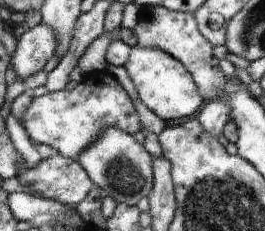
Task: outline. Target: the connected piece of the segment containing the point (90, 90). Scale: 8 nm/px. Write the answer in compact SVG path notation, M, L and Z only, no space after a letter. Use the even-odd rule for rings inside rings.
M104 69L102 70L102 83L87 78L72 90L49 92L45 96L35 98L32 107L28 109L28 113L24 117L23 127L35 145L40 145L40 143L48 144L55 147L60 154L78 160L88 147L94 145L94 141L98 141L104 135L106 127L116 127L126 131L126 133L133 134L141 131L144 125L134 101L128 95L128 91L124 89L122 83L118 81L114 74L108 69Z

